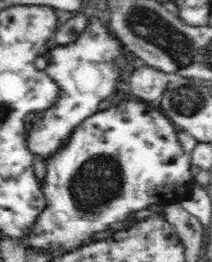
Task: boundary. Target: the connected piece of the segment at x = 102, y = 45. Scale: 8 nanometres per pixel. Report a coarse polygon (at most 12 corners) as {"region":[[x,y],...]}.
{"region":[[90,19],[51,48],[54,105],[27,133],[45,161],[116,89],[128,55]]}

